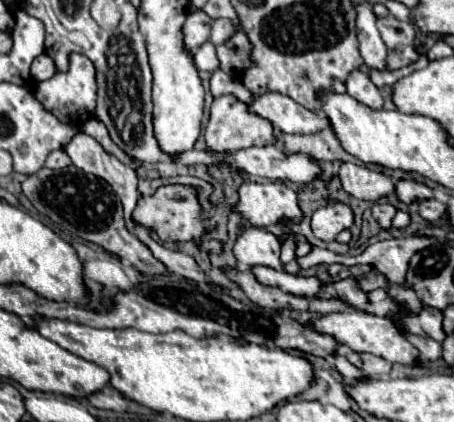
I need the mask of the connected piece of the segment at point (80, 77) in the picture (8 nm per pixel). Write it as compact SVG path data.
M70 54L70 68L68 72L56 72L50 80L38 82L34 86L34 98L48 110L52 112L60 122L70 124L70 126L82 126L86 120L94 118L96 110L96 70L94 64L84 56L84 54Z

